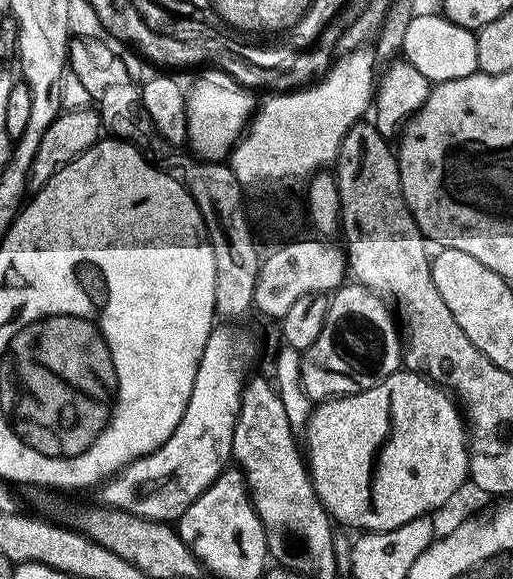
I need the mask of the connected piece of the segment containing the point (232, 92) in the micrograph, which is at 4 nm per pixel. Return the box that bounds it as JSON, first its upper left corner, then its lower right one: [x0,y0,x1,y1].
[185,69,255,161]

